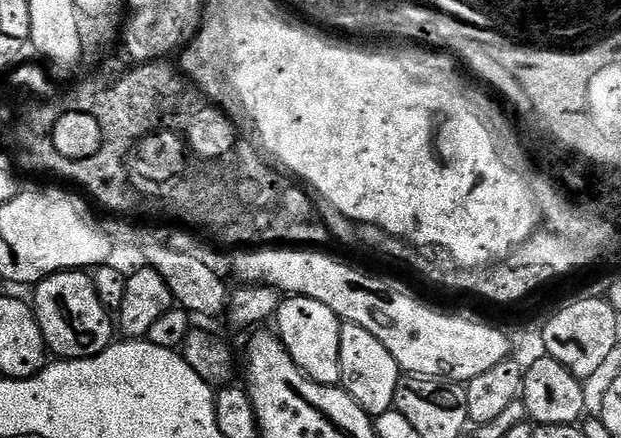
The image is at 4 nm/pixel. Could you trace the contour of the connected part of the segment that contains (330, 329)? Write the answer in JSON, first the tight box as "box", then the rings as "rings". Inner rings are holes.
{"box":[275,295,342,387],"rings":[[[302,295],[282,298],[275,316],[276,334],[295,365],[312,383],[322,383],[325,387],[336,387],[341,381],[339,361],[339,333],[342,320],[327,305],[311,301]]]}

